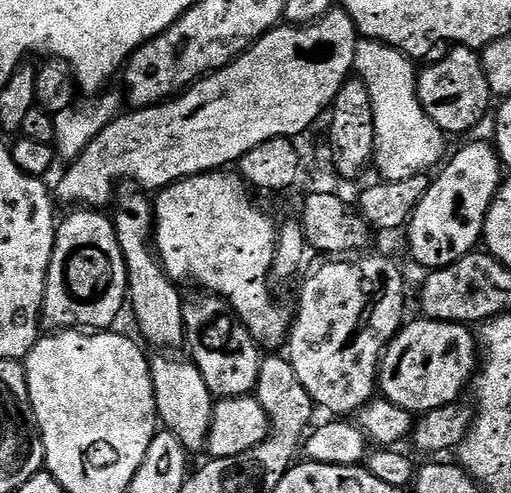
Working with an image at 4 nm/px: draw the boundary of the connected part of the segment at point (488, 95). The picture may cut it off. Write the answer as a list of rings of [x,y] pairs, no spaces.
[[[452,47],[441,61],[419,70],[416,78],[417,98],[422,103],[424,114],[445,135],[468,133],[484,116],[489,116],[494,105],[494,94],[486,79],[481,54],[475,49]]]

